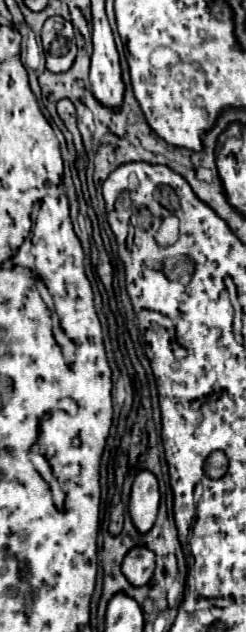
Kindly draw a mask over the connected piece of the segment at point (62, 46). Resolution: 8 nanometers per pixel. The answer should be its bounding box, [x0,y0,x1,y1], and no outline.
[42,16,76,72]

